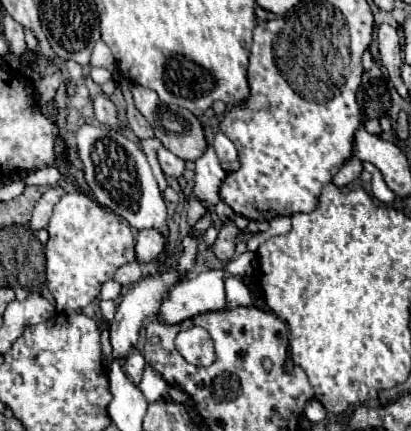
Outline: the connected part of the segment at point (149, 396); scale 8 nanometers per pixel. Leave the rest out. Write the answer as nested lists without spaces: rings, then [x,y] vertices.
[[[147,363],[145,369],[143,369],[143,377],[141,377],[139,385],[137,385],[139,391],[145,393],[147,403],[159,401],[165,395],[165,385],[167,385],[167,381],[151,367],[151,363]]]

